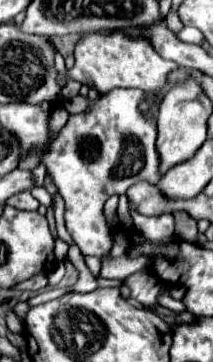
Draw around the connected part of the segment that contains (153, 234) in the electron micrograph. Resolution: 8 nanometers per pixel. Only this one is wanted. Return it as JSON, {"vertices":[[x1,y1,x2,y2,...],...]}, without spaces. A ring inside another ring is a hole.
{"vertices":[[130,204,129,211,134,217,134,227,136,227,138,235,142,233,142,237,146,241,152,241,156,245,158,243,166,245,174,237,174,217,172,217,172,214,164,213,153,217,136,215]]}

